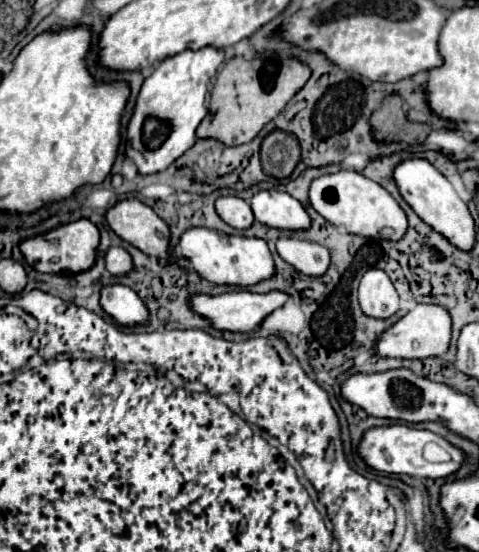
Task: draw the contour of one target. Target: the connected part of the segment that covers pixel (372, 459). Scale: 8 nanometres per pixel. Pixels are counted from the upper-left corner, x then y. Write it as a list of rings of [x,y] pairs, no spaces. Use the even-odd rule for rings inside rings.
[[[391,424],[391,426],[375,426],[365,430],[361,442],[359,442],[359,456],[365,460],[367,466],[379,470],[379,472],[387,472],[387,474],[407,474],[407,476],[417,476],[417,478],[445,478],[453,472],[457,472],[457,468],[463,462],[463,452],[455,446],[451,446],[449,442],[445,442],[441,436],[429,432],[429,430],[415,430],[409,426],[401,426],[401,424]],[[427,442],[437,442],[439,446],[447,448],[447,452],[451,454],[451,462],[441,462],[441,464],[433,464],[427,462],[423,458],[423,446]]]

